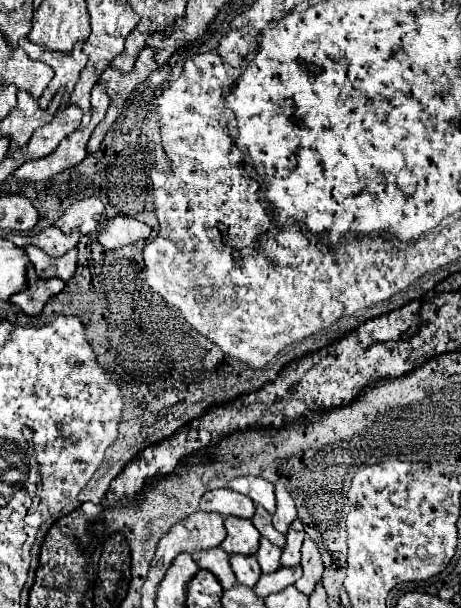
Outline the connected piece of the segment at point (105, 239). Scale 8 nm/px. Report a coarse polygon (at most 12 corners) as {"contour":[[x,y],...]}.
{"contour":[[132,217],[108,219],[98,243],[118,249],[148,239],[152,229]]}

